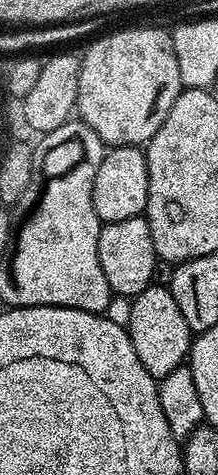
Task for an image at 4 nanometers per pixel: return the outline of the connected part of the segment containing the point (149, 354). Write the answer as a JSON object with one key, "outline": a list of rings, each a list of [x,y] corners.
{"outline":[[[147,287],[131,299],[131,307],[132,313],[126,325],[127,336],[133,341],[133,349],[137,349],[137,357],[141,357],[141,365],[145,365],[156,381],[160,381],[173,370],[184,366],[193,333],[185,317],[181,317],[181,309],[177,301],[173,301],[173,293],[166,287]]]}

